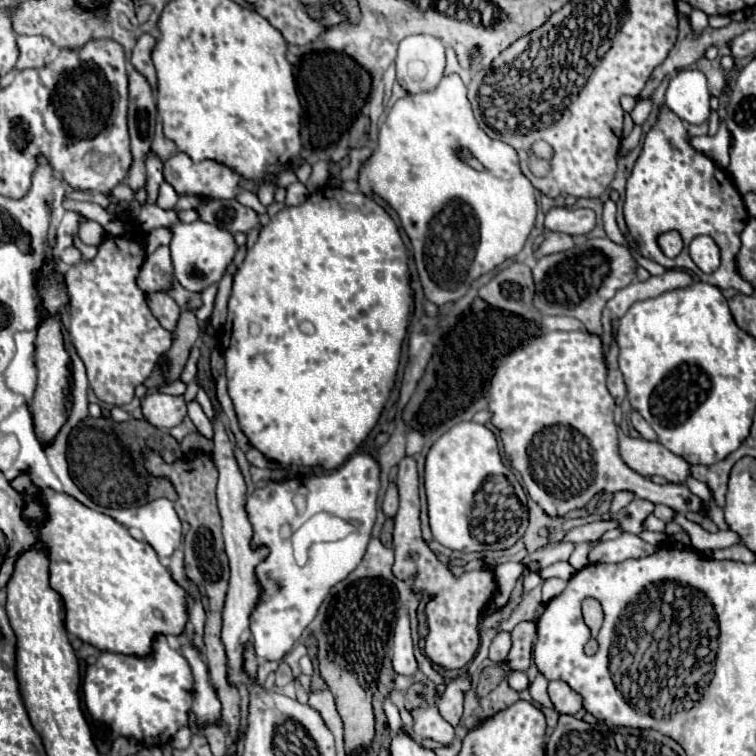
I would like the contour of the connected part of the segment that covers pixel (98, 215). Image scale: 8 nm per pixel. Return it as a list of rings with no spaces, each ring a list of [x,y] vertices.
[[[65,201],[63,207],[69,209],[69,211],[79,213],[79,215],[83,215],[87,219],[93,219],[93,221],[101,223],[103,229],[113,233],[113,235],[121,235],[121,231],[123,231],[123,223],[111,223],[111,215],[107,215],[107,211],[103,211],[101,205],[81,203],[81,201]]]

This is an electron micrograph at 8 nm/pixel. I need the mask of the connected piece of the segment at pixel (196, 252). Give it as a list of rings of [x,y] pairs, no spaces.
[[[201,221],[177,223],[177,225],[171,225],[169,231],[171,231],[169,249],[171,249],[173,267],[175,267],[175,277],[187,291],[201,293],[209,285],[221,281],[221,277],[225,275],[227,267],[231,265],[235,249],[237,249],[233,235],[229,235],[227,231],[221,231],[219,227],[213,227],[209,223],[201,223]]]

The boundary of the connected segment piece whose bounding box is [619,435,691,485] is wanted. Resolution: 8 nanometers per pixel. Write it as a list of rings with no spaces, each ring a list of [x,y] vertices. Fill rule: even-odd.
[[[619,435],[619,453],[621,459],[639,475],[661,475],[669,483],[679,485],[691,477],[691,465],[657,441]]]

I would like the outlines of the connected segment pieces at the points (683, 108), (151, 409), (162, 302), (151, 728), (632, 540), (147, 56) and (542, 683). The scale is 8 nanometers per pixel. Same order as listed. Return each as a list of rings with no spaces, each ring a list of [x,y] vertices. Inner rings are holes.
[[[683,69],[669,81],[665,105],[683,121],[699,125],[707,121],[711,113],[709,99],[711,93],[707,89],[705,75],[701,71]]]
[[[151,393],[151,395],[143,397],[141,409],[143,409],[145,419],[159,429],[177,427],[183,421],[183,417],[187,415],[187,403],[185,403],[183,395]]]
[[[149,293],[147,303],[149,303],[153,315],[157,317],[157,321],[167,331],[173,331],[177,325],[177,319],[179,319],[179,311],[181,311],[179,305],[173,301],[173,297],[167,293]]]
[[[157,635],[153,639],[151,653],[145,657],[103,651],[97,657],[97,661],[87,667],[85,677],[83,677],[83,701],[85,701],[89,715],[95,721],[109,725],[113,733],[127,737],[127,739],[135,739],[143,745],[165,745],[183,725],[187,725],[191,703],[193,703],[191,691],[193,691],[191,667],[187,659],[167,643],[165,635]]]
[[[623,531],[617,539],[613,541],[599,541],[595,547],[589,549],[589,563],[621,563],[629,557],[641,557],[641,555],[651,555],[657,547],[645,543],[633,533]]]
[[[143,35],[139,37],[135,49],[133,49],[133,55],[131,55],[131,63],[133,67],[145,75],[145,79],[149,81],[149,85],[157,85],[157,77],[155,77],[155,67],[153,67],[153,61],[151,61],[151,51],[155,47],[155,37],[153,35]]]
[[[539,673],[537,677],[535,677],[535,681],[529,685],[529,691],[531,691],[531,697],[533,697],[533,701],[539,701],[541,705],[545,705],[545,707],[553,707],[551,703],[549,703],[549,695],[547,695],[547,679]]]

